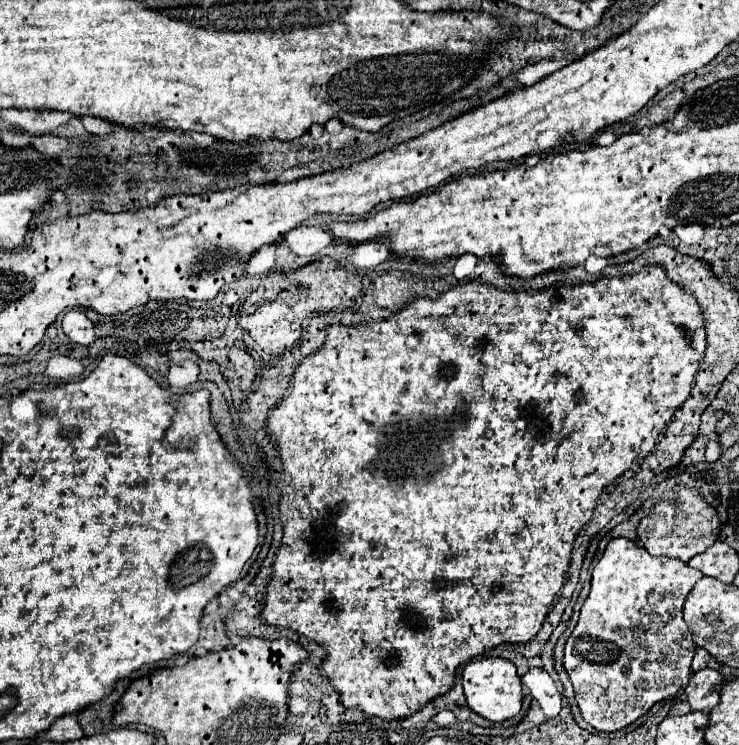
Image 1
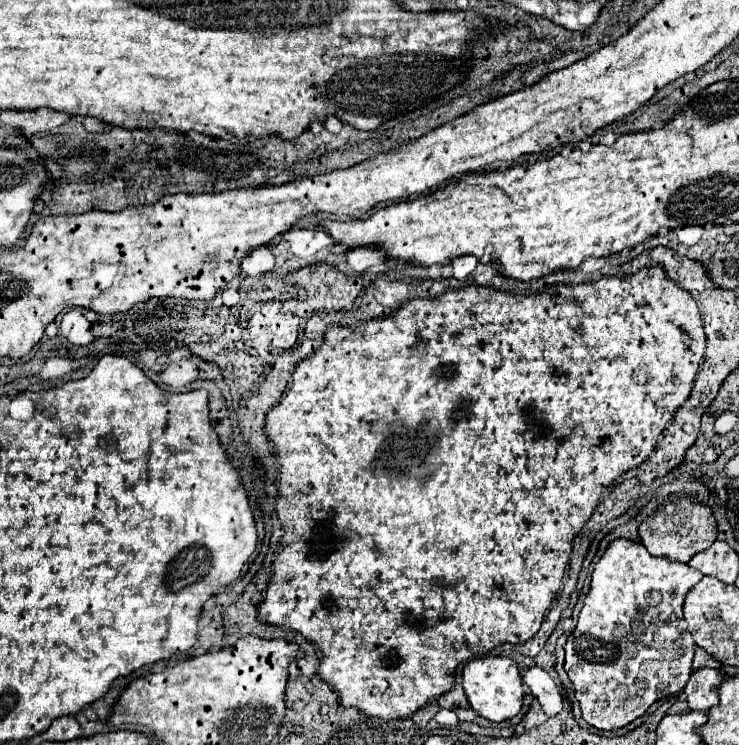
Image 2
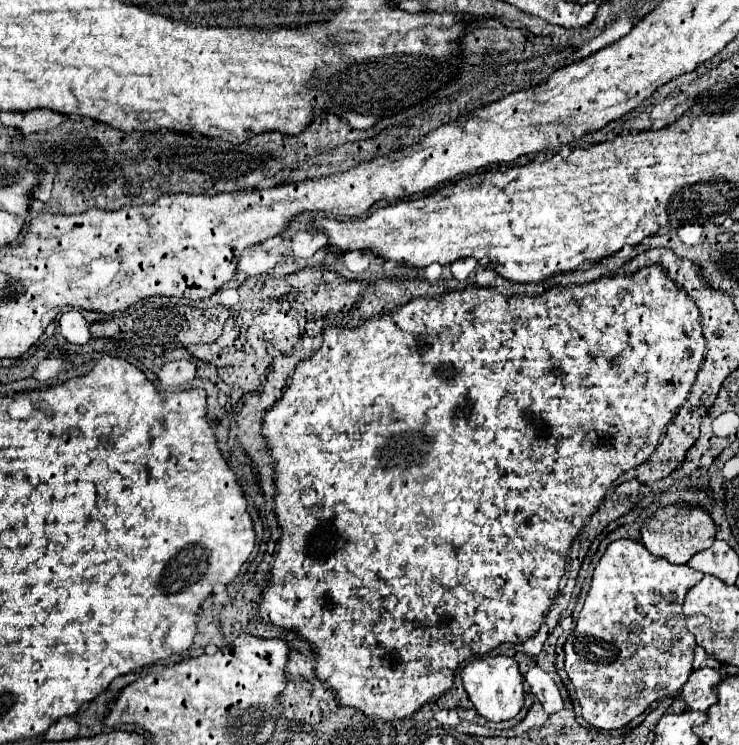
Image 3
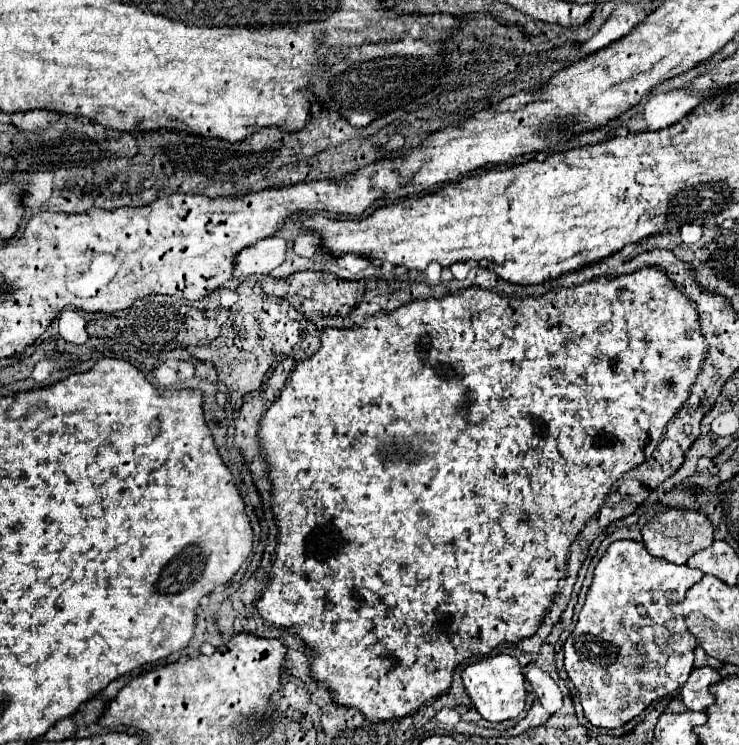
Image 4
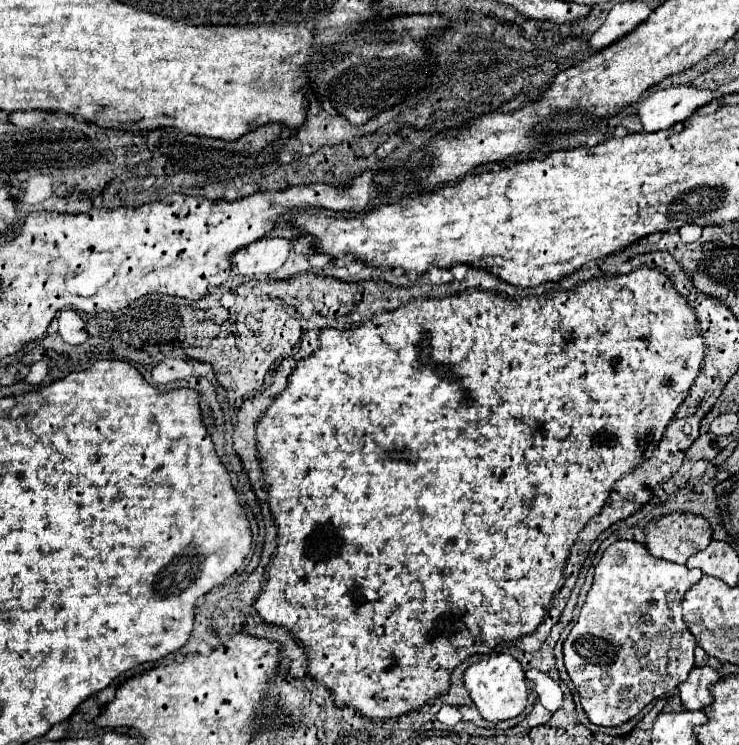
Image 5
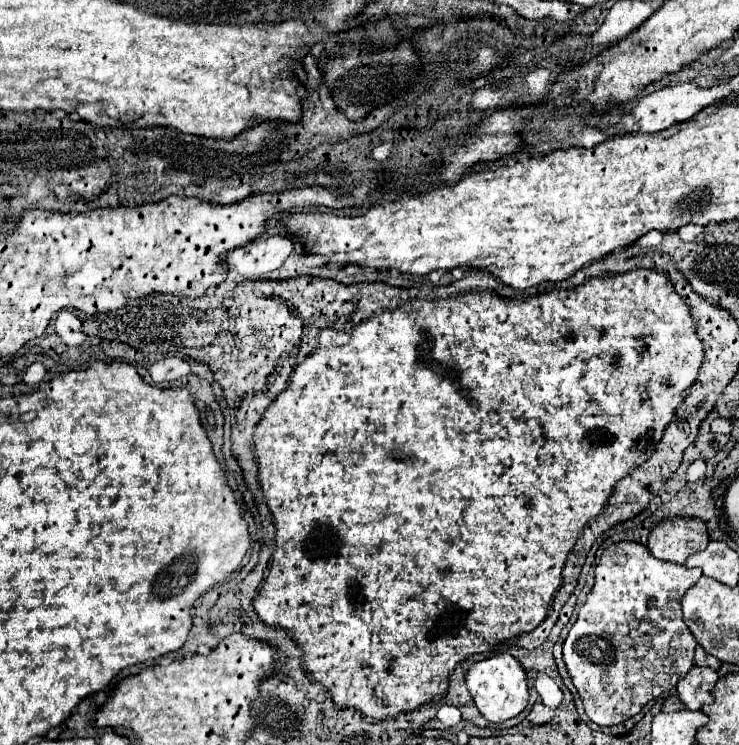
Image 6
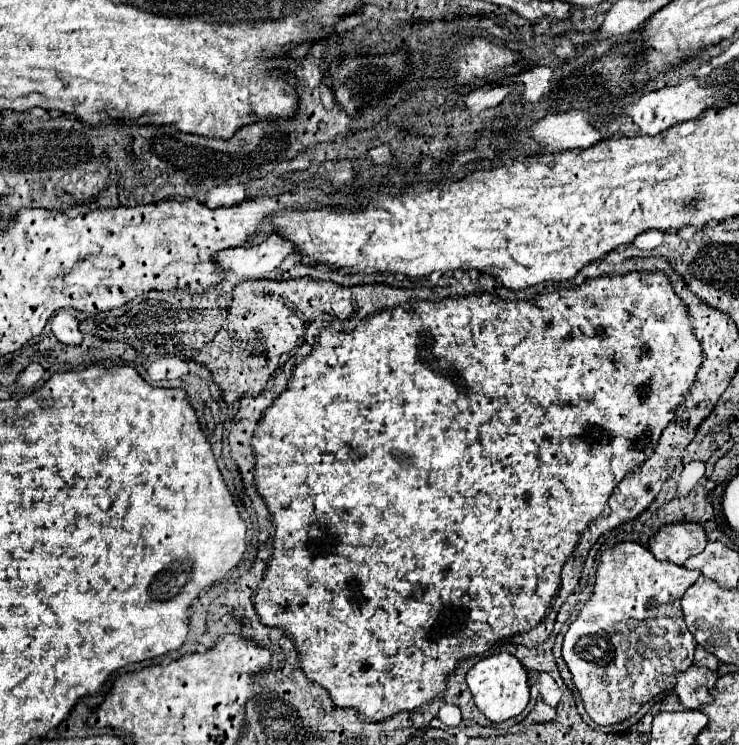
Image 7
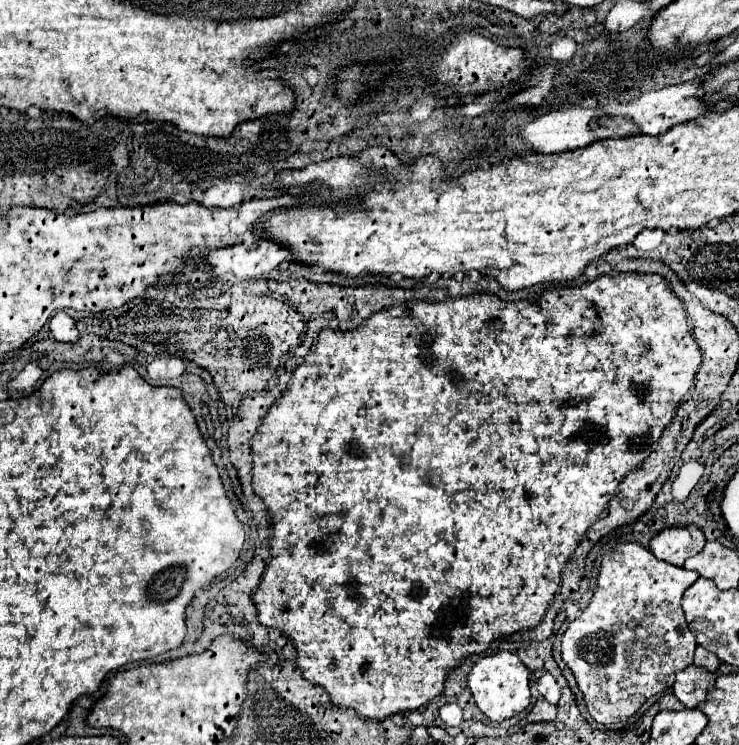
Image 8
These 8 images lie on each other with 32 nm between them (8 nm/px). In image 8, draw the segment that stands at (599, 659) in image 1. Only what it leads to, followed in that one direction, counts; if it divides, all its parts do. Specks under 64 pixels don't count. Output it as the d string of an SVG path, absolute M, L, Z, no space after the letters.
M636 542L620 544L602 556L596 592L582 614L568 624L568 630L562 636L562 660L572 670L594 722L608 726L628 720L652 696L670 690L674 674L692 664L696 638L688 630L680 600L684 590L690 588L698 576L700 574L694 570L658 560L648 548Z

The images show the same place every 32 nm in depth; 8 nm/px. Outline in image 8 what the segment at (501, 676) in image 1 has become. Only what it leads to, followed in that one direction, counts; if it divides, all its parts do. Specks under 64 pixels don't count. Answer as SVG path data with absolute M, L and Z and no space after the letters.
M498 652L480 658L468 674L468 688L474 696L476 706L492 722L502 722L520 714L530 704L530 670L512 652Z

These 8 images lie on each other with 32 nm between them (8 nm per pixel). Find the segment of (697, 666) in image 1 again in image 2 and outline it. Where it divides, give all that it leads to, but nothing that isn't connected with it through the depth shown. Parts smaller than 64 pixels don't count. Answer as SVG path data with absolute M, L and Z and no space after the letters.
M696 648L696 656L694 656L694 662L692 662L692 668L694 670L700 670L700 668L720 668L720 664L718 664L718 660L714 660L704 648Z

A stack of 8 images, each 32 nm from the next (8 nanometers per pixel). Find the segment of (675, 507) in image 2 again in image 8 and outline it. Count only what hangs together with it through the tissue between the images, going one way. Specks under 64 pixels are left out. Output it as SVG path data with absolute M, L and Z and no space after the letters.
M672 526L664 528L652 538L650 550L658 560L682 566L686 558L696 556L706 544L704 532L696 526Z

